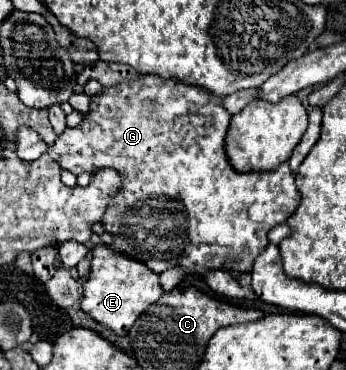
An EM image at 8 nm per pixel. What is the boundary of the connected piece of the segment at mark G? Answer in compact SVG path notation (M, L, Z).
M138 75L132 81L104 87L100 95L94 95L90 115L78 127L66 129L46 153L74 175L96 173L98 169L116 169L120 173L120 191L102 219L104 231L114 237L110 245L114 251L140 259L158 275L170 267L184 267L200 277L212 269L222 269L238 279L240 273L250 273L254 259L266 249L268 231L296 211L300 193L288 163L282 163L272 173L236 173L224 153L228 123L230 113L222 107L222 97L214 97L202 87Z

